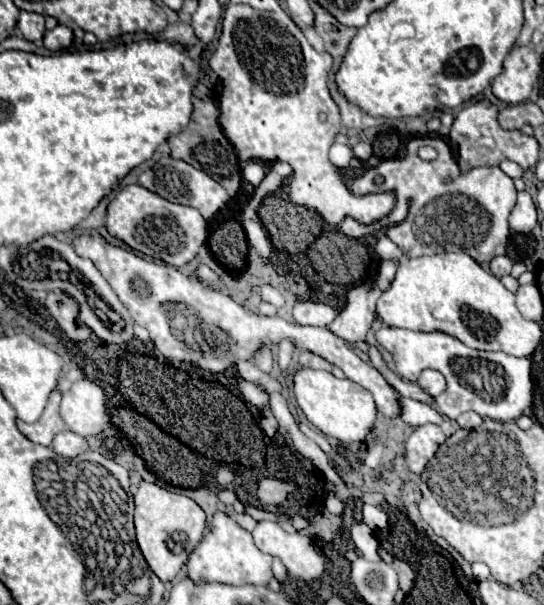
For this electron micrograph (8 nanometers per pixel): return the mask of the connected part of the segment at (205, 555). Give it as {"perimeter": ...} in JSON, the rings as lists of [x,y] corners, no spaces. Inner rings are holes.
{"perimeter":[[[218,511],[210,529],[188,559],[188,575],[196,583],[228,583],[228,585],[268,585],[272,579],[272,555],[262,553],[248,531],[244,531],[230,515]]]}

